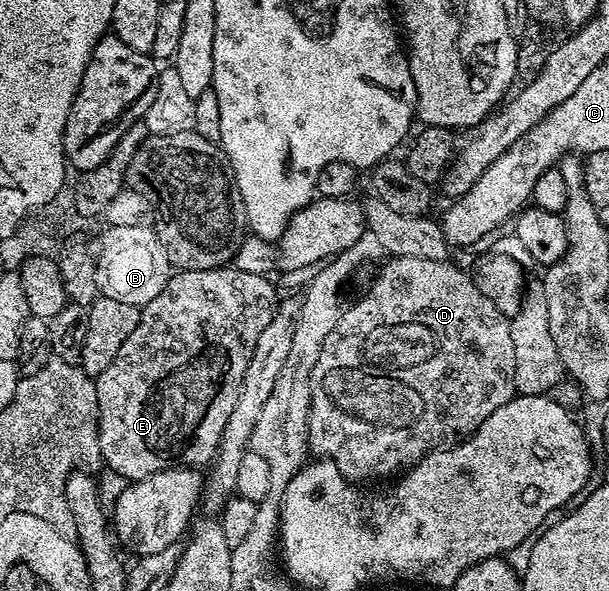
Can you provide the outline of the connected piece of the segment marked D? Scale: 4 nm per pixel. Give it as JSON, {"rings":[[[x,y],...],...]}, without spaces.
{"rings":[[[393,257],[385,262],[384,270],[377,275],[368,294],[341,312],[310,375],[312,398],[308,416],[308,448],[317,458],[335,463],[340,474],[352,483],[368,483],[364,481],[371,477],[391,478],[417,465],[427,453],[465,441],[474,431],[478,431],[478,427],[482,427],[482,423],[486,423],[486,419],[490,419],[490,415],[494,415],[494,411],[498,411],[498,407],[517,396],[514,383],[514,339],[510,339],[512,322],[502,315],[502,311],[498,311],[498,307],[494,307],[494,303],[490,303],[490,299],[486,299],[486,295],[482,295],[482,291],[478,291],[475,280],[469,274],[467,277],[458,266],[452,265],[451,260]]]}

